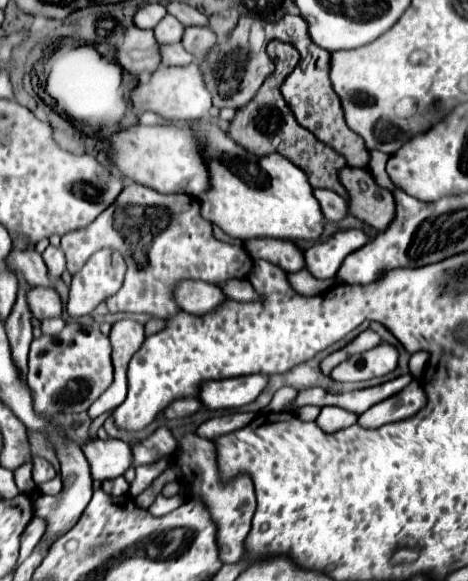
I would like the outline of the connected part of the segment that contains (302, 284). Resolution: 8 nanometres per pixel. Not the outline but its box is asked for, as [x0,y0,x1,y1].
[289,269,335,295]

